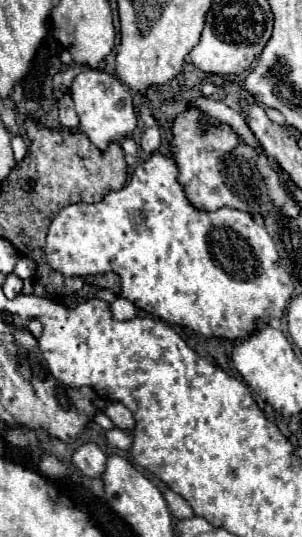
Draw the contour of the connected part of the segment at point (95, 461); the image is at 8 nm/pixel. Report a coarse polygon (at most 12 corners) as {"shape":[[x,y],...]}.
{"shape":[[84,444],[70,458],[88,478],[102,478],[106,454],[96,444]]}

